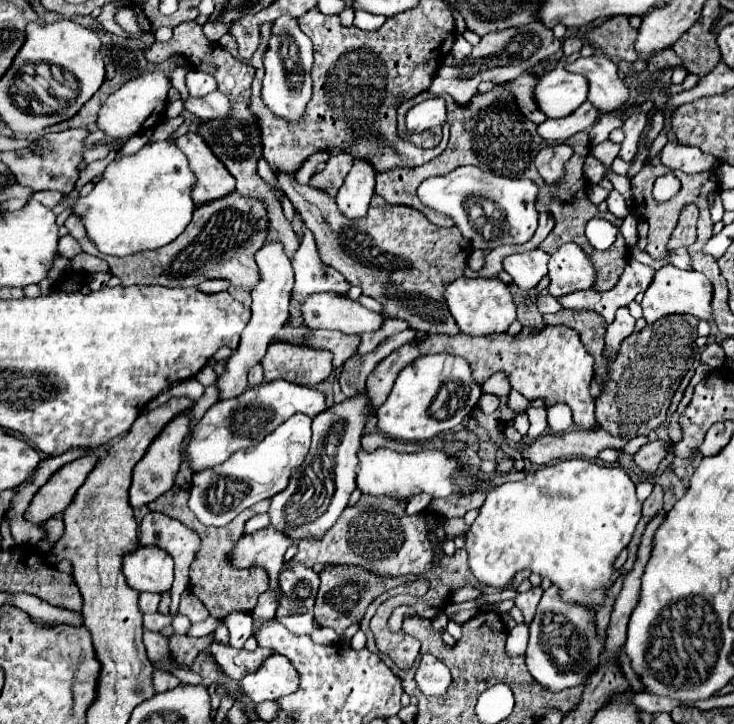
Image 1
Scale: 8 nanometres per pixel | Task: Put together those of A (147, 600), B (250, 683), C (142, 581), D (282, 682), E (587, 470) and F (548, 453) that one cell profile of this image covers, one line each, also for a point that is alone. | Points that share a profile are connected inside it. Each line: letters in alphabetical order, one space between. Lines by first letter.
A
B D
C
E
F

